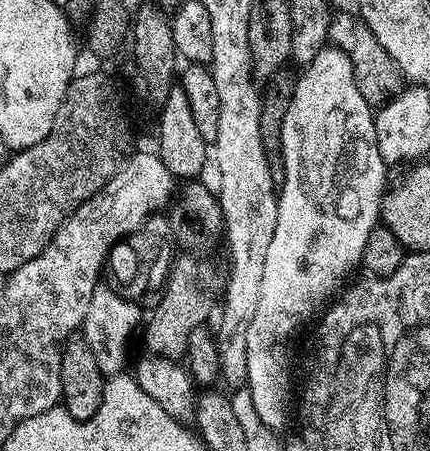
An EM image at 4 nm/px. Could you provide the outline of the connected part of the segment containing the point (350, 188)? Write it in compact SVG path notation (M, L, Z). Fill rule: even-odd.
M325 46L324 50L318 53L318 57L314 57L314 61L307 64L299 72L296 88L286 113L286 121L282 121L280 152L284 158L284 182L279 184L278 187L278 198L280 200L278 221L274 229L274 237L270 237L270 245L266 245L266 262L262 268L262 294L258 296L258 309L246 329L246 387L250 391L251 400L254 401L256 414L270 429L277 429L276 427L282 426L288 419L288 367L284 364L284 359L280 354L283 353L284 346L291 341L292 334L303 323L310 322L309 324L311 324L325 310L326 303L323 303L320 299L329 298L328 300L331 300L345 286L346 280L344 278L355 267L359 268L361 266L360 258L366 249L366 237L370 237L370 233L380 223L380 203L384 199L386 190L386 175L384 179L386 164L382 153L378 153L373 108L369 107L367 101L362 97L362 93L358 93L358 85L354 81L354 69L347 50L340 48L339 51L338 48L332 46Z

